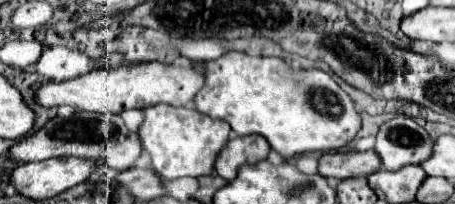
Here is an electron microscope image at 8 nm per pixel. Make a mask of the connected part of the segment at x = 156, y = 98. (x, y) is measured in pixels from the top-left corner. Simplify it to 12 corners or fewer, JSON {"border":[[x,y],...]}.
{"border":[[160,62],[98,68],[36,92],[42,106],[118,114],[188,106],[194,68]]}

